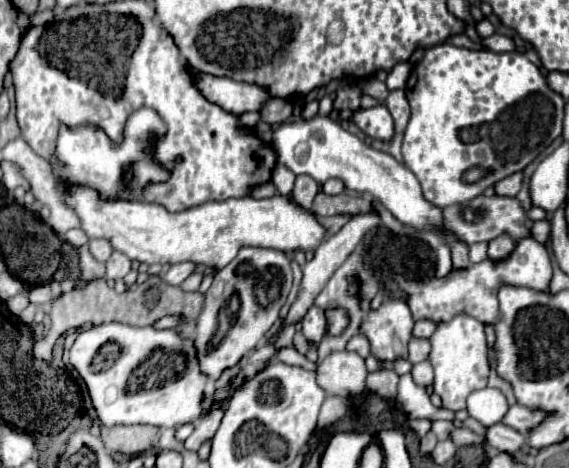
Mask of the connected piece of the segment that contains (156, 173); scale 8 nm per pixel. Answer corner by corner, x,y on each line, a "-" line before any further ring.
138,110
126,122
126,140
118,146
112,146
102,130
92,126
80,126
78,130
66,130
62,126
56,146
56,158
64,164
62,168
54,168
56,178
64,178
76,184
90,186
98,190
104,198
126,198
126,200
144,200
142,188
146,182
162,182
166,178
166,170
154,166
150,162
150,154
146,154
146,138
150,134
162,134
164,122
154,114
154,110

